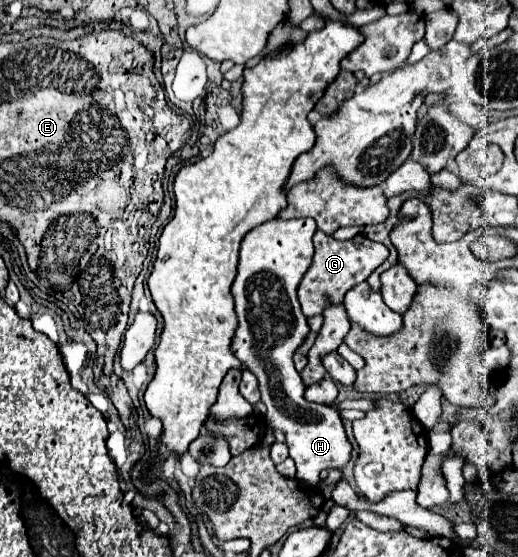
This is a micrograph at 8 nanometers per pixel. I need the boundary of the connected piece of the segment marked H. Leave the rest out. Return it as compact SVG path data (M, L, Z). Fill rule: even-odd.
M294 218L294 220L268 220L256 228L252 228L240 246L240 262L238 262L238 276L234 280L232 292L236 300L236 312L238 312L238 336L234 336L234 354L242 364L254 372L254 376L260 382L262 402L266 404L266 420L272 428L280 428L286 432L286 444L290 448L290 458L296 462L296 478L304 480L308 484L314 484L314 478L322 470L330 468L342 468L350 460L352 446L346 438L342 418L336 408L314 404L304 400L304 384L300 374L294 368L292 356L296 348L304 342L306 334L310 332L306 316L300 310L300 302L296 296L296 288L306 274L306 268L310 266L312 256L312 236L316 232L316 224L310 218Z

